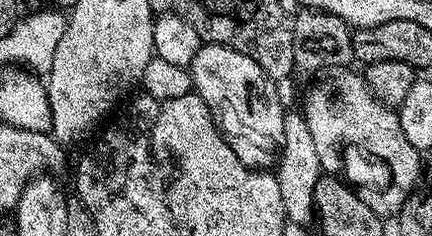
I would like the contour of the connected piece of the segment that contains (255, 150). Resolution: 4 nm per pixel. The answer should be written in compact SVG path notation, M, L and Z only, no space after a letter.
M217 42L201 45L198 56L194 56L191 64L192 89L194 93L210 108L221 134L227 138L230 148L234 148L234 156L242 160L252 170L267 171L277 165L280 148L284 144L284 116L286 107L280 103L276 95L277 83L269 78L268 73L257 62L250 60L242 52Z

